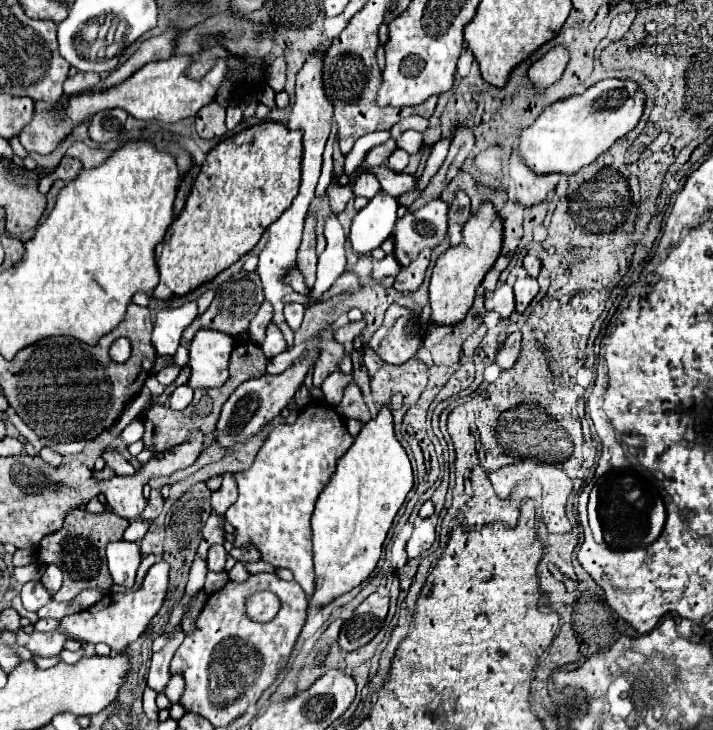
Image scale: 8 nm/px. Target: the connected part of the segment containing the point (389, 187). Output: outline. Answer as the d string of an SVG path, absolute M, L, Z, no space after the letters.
M376 166L376 168L370 168L368 172L374 172L382 184L382 190L392 194L392 196L402 196L404 192L410 192L414 190L414 178L410 174L404 174L404 172L392 172L390 168L384 168L384 166Z

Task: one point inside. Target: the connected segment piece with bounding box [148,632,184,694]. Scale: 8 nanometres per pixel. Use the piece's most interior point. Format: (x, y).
(160, 668)

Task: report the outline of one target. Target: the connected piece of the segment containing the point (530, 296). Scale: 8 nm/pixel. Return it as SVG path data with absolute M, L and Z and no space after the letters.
M532 276L518 278L514 284L514 294L516 294L516 312L524 312L526 306L534 300L538 294L538 282Z

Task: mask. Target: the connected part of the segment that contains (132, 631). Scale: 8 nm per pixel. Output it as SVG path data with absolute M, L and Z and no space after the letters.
M162 560L148 570L142 586L136 592L132 592L132 590L124 592L124 594L110 592L108 596L104 596L100 602L96 602L88 610L82 610L80 614L64 616L56 630L52 630L52 632L32 632L32 634L24 634L22 630L18 630L18 638L20 638L22 646L28 648L32 654L40 654L40 656L46 656L46 658L58 656L60 650L64 648L64 642L70 640L70 638L72 640L82 640L86 644L104 642L112 650L120 652L128 644L138 640L140 634L144 634L146 628L150 626L156 612L160 612L160 608L166 600L166 594L168 594L168 582L170 582L168 576L170 576L170 564Z

